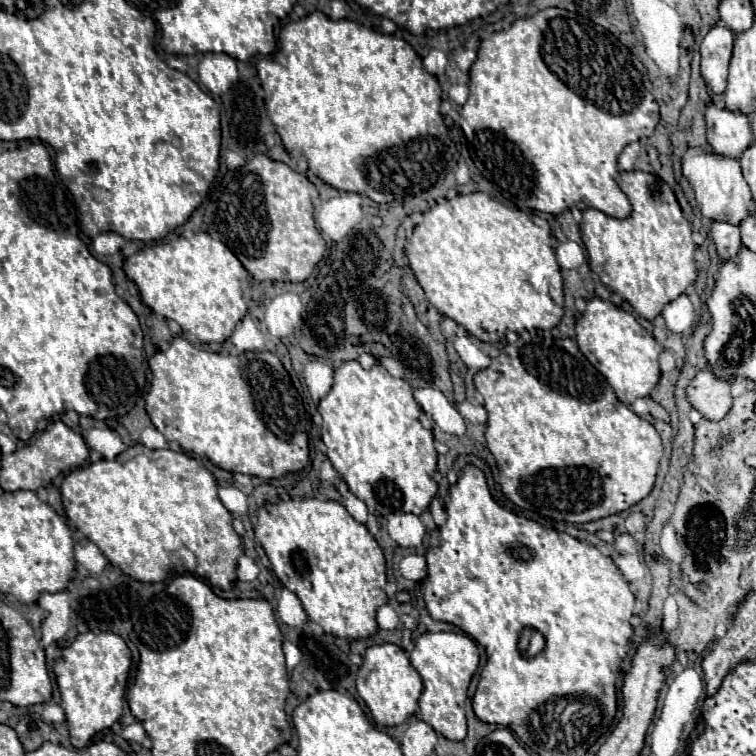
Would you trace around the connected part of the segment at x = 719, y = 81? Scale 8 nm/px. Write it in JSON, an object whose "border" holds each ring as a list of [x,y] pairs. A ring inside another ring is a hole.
{"border":[[[716,24],[700,44],[700,74],[710,96],[720,96],[726,90],[732,42],[734,34],[724,24]]]}

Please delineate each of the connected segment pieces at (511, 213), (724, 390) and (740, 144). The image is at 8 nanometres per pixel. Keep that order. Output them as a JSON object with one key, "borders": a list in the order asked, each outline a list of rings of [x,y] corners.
{"borders":[[[[472,192],[472,194],[458,194],[456,198],[452,200],[446,200],[444,204],[438,204],[434,208],[430,208],[426,214],[424,214],[424,220],[422,224],[418,224],[414,228],[414,234],[408,242],[408,252],[410,252],[410,268],[418,280],[418,284],[422,286],[422,290],[426,292],[426,298],[430,300],[432,306],[436,306],[436,310],[442,314],[442,316],[448,316],[452,318],[454,322],[458,322],[460,326],[466,328],[468,334],[476,336],[478,340],[484,340],[484,342],[496,342],[500,340],[508,330],[512,332],[520,332],[520,330],[552,330],[562,314],[564,314],[564,294],[562,294],[562,272],[560,272],[560,266],[556,262],[556,254],[554,254],[554,248],[550,244],[550,226],[544,218],[536,216],[536,214],[526,214],[522,210],[511,207],[509,205],[498,202],[496,198],[484,194],[484,192]]],[[[698,372],[686,388],[686,398],[690,406],[704,418],[718,422],[728,414],[732,406],[730,382],[722,382],[722,378],[714,378],[710,372]]],[[[714,102],[708,104],[706,124],[706,138],[712,154],[738,160],[744,154],[744,150],[754,142],[750,134],[748,116],[730,112],[726,108],[720,110],[714,106]]]]}

